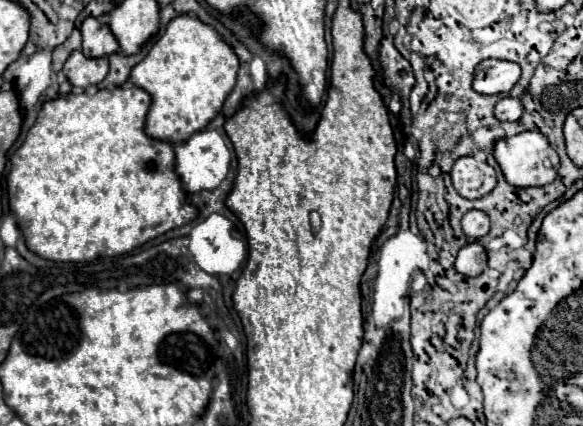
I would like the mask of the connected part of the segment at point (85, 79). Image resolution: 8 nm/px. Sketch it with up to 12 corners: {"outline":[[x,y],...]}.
{"outline":[[74,50],[62,68],[70,84],[100,84],[108,58],[86,58]]}

